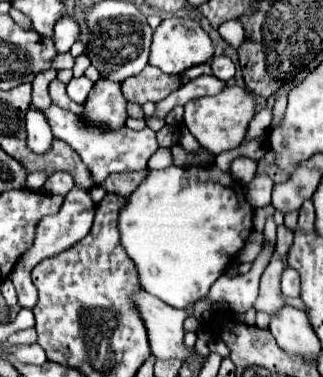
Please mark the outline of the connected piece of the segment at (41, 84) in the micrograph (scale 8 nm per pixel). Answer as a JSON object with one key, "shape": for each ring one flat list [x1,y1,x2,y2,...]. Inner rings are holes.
{"shape":[[56,70,42,72,42,76,36,76,32,82,32,106,34,108,48,108,52,104,48,94,48,84,56,78]]}

